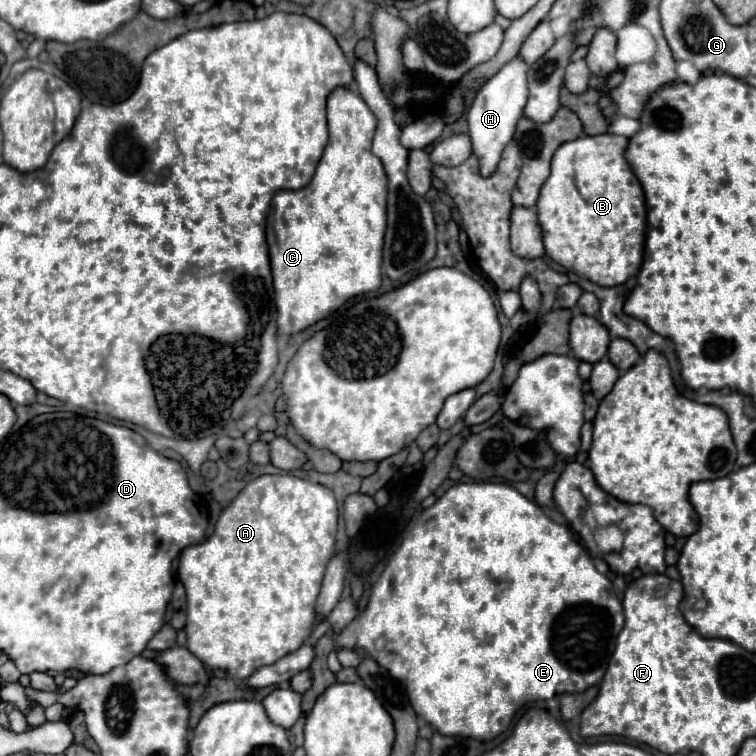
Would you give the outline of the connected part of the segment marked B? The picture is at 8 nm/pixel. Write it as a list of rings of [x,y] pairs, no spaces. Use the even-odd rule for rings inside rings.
[[[597,134],[583,136],[559,146],[551,160],[551,176],[545,180],[537,200],[537,218],[543,232],[543,244],[549,258],[563,268],[587,278],[599,286],[617,286],[635,276],[643,260],[645,242],[645,196],[639,180],[625,160],[625,136]]]

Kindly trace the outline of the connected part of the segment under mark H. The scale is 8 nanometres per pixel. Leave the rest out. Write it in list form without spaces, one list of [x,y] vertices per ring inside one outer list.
[[[519,58],[507,62],[489,82],[481,86],[471,108],[467,110],[467,134],[471,138],[473,156],[479,162],[479,174],[489,176],[497,170],[503,148],[513,140],[515,126],[523,116],[527,102],[527,64]]]

